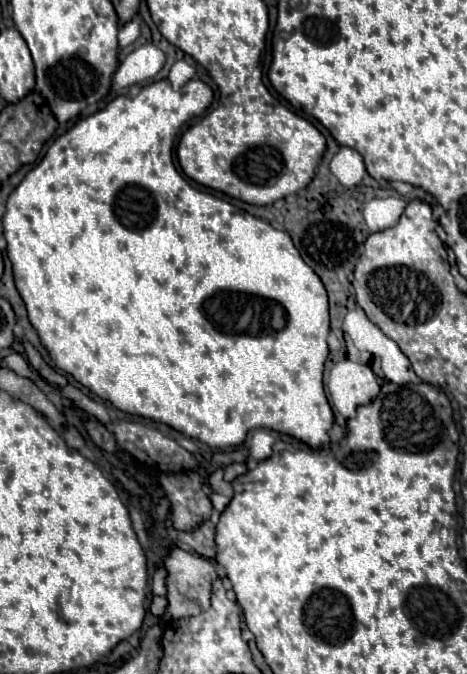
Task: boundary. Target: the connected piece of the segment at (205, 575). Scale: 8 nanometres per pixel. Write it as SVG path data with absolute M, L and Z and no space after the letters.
M174 548L170 552L170 556L164 560L164 566L168 570L168 578L166 578L168 608L166 608L166 612L164 612L162 618L166 622L174 622L174 620L196 616L196 614L202 614L204 610L208 610L212 582L218 578L214 564L210 560L196 558L196 556L192 556L190 552L186 552L182 548Z

